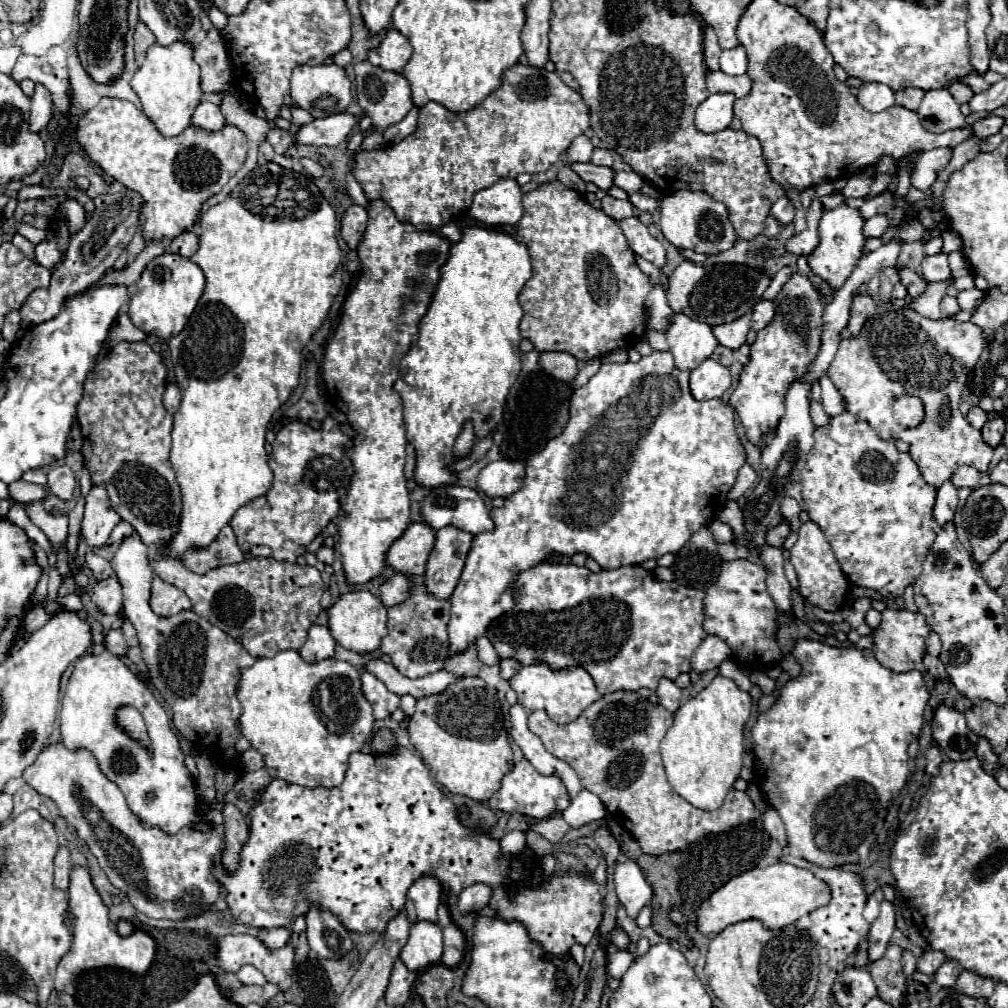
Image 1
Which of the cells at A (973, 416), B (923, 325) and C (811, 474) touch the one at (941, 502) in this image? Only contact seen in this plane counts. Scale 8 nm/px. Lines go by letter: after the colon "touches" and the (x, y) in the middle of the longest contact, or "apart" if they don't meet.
A: apart
B: touches (943, 482)
C: touches (932, 509)

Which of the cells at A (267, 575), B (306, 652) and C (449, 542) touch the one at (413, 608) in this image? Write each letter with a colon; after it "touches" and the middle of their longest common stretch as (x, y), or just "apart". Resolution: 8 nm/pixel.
A: apart
B: apart
C: touches (431, 594)

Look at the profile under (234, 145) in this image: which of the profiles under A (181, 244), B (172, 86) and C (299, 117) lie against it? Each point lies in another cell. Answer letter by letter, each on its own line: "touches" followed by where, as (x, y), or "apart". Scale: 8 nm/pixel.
A: touches (182, 232)
B: touches (158, 129)
C: apart

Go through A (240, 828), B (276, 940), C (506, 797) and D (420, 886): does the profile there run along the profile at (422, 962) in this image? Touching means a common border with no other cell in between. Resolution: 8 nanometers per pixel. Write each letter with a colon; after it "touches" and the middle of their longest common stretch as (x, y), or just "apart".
A: apart
B: apart
C: apart
D: touches (425, 920)

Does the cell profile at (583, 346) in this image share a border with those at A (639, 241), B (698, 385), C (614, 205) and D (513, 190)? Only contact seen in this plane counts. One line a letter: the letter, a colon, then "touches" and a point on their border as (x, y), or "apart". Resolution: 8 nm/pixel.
A: touches (626, 239)
B: apart
C: touches (608, 214)
D: touches (522, 211)

